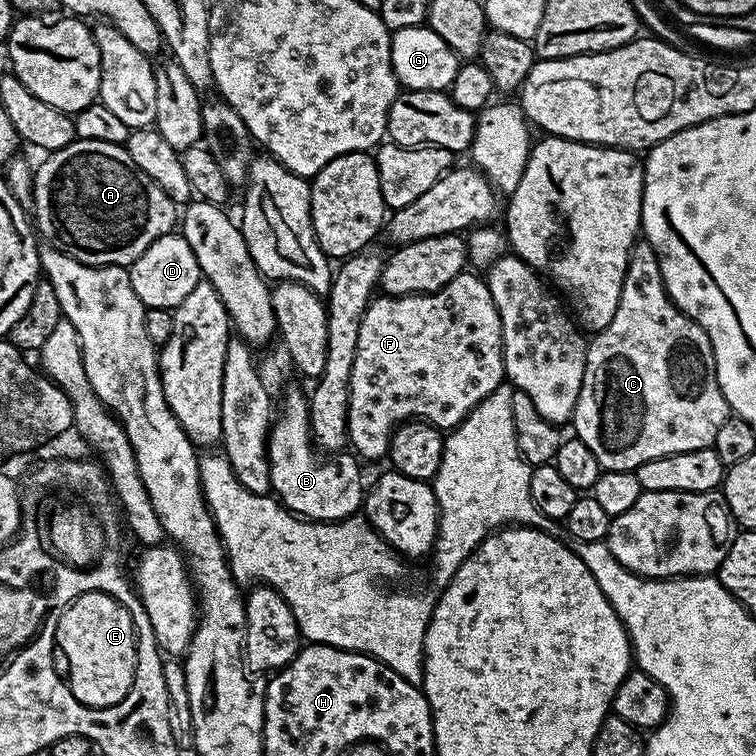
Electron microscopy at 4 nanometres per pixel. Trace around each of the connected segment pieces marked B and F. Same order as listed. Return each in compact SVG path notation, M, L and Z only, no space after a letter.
M295 386L289 387L279 401L278 411L268 434L268 461L272 492L275 499L289 512L295 512L305 520L345 520L346 517L355 516L361 511L366 495L366 480L364 484L363 478L360 477L361 461L344 450L321 455L312 442L312 431L308 425L308 396L300 393Z
M466 270L454 282L450 282L442 290L431 292L428 296L385 296L377 295L369 304L358 330L358 350L354 354L354 366L350 374L350 394L348 395L348 444L351 451L361 461L384 460L388 455L388 447L392 441L394 429L410 420L417 418L427 424L433 424L441 430L451 430L461 424L477 408L481 402L492 393L499 384L505 383L504 375L504 331L498 310L494 306L494 298L488 289L487 279L471 276Z

